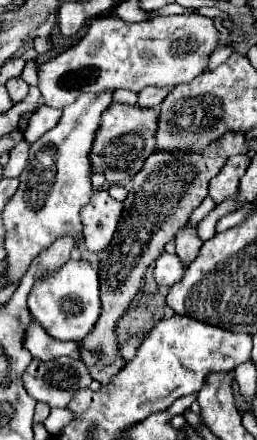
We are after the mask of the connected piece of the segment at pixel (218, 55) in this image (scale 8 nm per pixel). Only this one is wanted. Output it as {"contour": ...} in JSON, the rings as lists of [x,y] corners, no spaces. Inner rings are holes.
{"contour":[[[220,45],[218,46],[214,52],[212,53],[207,70],[214,70],[217,68],[221,63],[226,61],[228,57],[232,54],[232,46],[230,45]]]}

